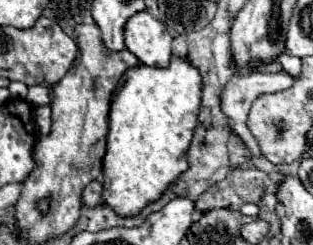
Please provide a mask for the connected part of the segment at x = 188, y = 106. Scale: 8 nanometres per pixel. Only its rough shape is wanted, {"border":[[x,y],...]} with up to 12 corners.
{"border":[[127,69],[103,203],[137,217],[187,171],[201,75]]}

